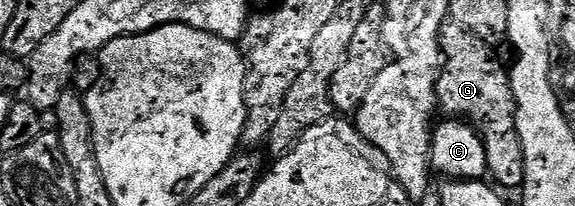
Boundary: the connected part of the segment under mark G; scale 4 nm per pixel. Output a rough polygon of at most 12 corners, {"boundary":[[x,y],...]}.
{"boundary":[[456,23],[440,28],[436,102],[476,128],[488,175],[524,185],[509,68]]}

